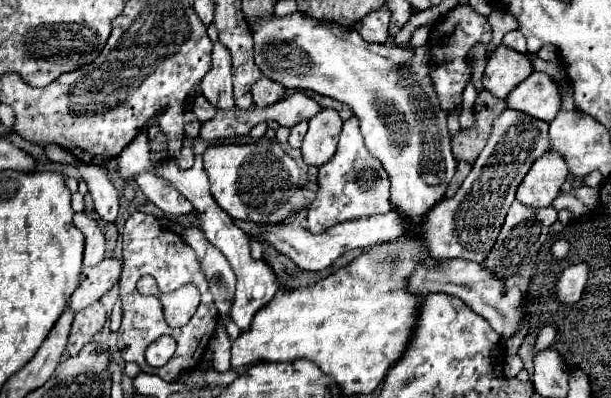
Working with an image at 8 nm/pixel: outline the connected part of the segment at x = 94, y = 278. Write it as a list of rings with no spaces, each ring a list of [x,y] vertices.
[[[103,260],[97,266],[83,268],[81,272],[81,286],[73,292],[69,310],[81,312],[89,304],[97,302],[103,294],[107,294],[121,276],[121,262],[119,260]]]

